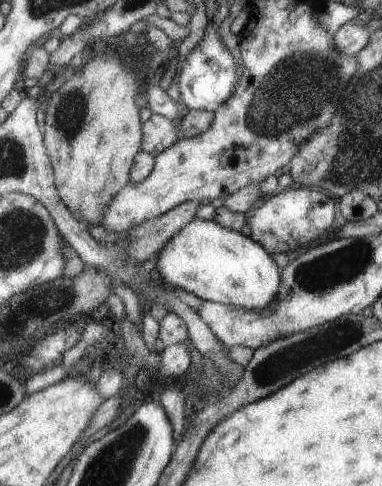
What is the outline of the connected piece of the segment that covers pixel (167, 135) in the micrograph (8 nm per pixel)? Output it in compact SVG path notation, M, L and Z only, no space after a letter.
M151 114L142 124L142 151L157 156L177 140L177 128L167 118Z

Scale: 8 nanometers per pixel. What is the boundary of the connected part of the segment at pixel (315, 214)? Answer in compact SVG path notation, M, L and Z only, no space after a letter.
M292 186L278 189L265 196L261 206L249 208L244 212L246 223L251 229L251 238L260 243L268 252L287 252L309 244L315 236L329 232L333 222L335 204L331 198L319 192L319 188Z

